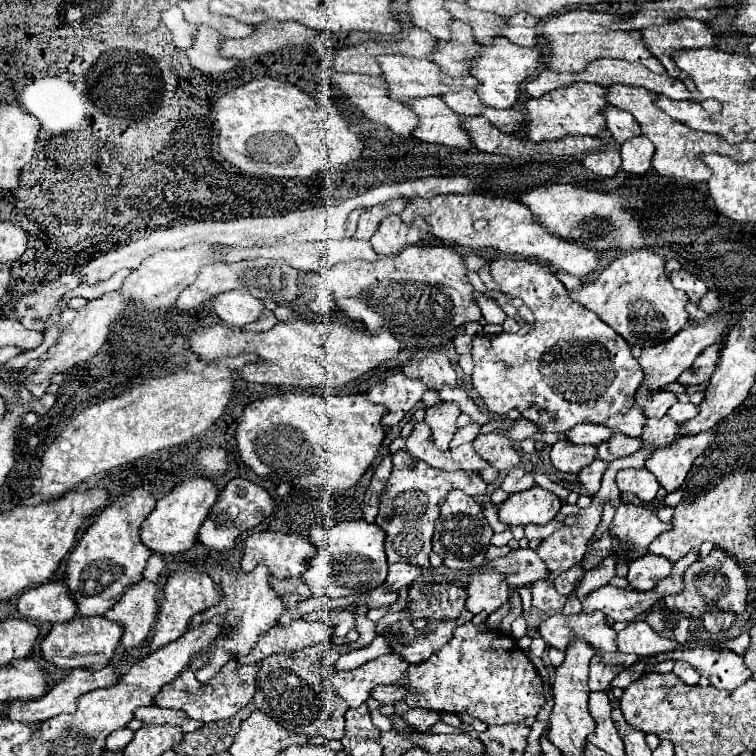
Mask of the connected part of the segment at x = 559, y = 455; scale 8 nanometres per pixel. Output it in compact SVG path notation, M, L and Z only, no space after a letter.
M558 440L550 452L550 460L556 470L574 474L578 474L594 458L596 458L596 446L576 446L568 440Z

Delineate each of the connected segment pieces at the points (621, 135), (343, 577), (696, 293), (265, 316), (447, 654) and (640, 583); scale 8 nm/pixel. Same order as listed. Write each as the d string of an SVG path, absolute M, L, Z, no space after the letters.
M606 106L606 110L602 110L602 116L606 118L606 128L612 134L612 138L622 144L628 138L634 138L640 134L640 126L634 120L634 116L630 112L618 110L614 106Z
M364 520L340 522L332 528L312 528L310 542L316 546L316 556L310 560L302 580L314 596L326 598L342 598L348 594L364 594L374 590L386 580L388 574L384 538L386 532L378 524L368 524Z
M680 268L680 270L672 272L670 280L672 280L672 284L674 284L676 288L682 288L692 302L698 302L700 296L706 294L706 284L704 284L696 274L688 272L686 268Z
M264 310L260 314L260 318L254 322L254 324L246 324L244 330L270 330L274 324L276 324L276 316L272 314L272 310Z
M468 622L454 630L454 636L448 644L436 650L426 662L418 666L410 666L406 670L406 698L404 702L410 708L426 708L434 712L454 712L454 714L470 714L484 724L512 724L524 722L528 716L536 716L540 706L546 702L542 696L542 680L528 660L524 650L518 646L514 638L510 638L504 630L488 628L486 624L476 626Z
M644 554L636 560L632 560L628 564L628 582L636 588L636 590L652 590L656 588L656 584L670 576L672 572L672 562L662 558L662 556L656 556L656 554Z

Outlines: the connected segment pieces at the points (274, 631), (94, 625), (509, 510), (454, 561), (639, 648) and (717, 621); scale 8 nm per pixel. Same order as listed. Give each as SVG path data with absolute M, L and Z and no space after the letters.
M292 620L288 626L282 626L278 622L259 637L254 650L250 650L250 654L246 656L246 662L260 662L264 656L270 656L270 654L294 652L318 642L326 642L332 636L334 636L332 622Z
M76 616L70 622L52 626L50 634L42 640L42 656L44 656L44 660L52 662L60 670L78 668L78 666L88 666L88 668L98 670L100 666L108 664L120 638L122 638L122 628L116 626L116 622L108 622L108 618L104 618L104 616L94 616L94 618Z
M532 486L524 492L518 494L510 494L510 498L500 506L500 520L506 524L546 524L550 522L558 510L560 510L562 502L560 498L542 488L542 486Z
M452 490L440 508L440 518L436 520L436 530L432 538L434 552L444 558L444 564L448 568L466 572L484 564L486 558L484 554L490 546L490 538L492 538L492 528L484 518L482 506L462 490Z
M636 620L628 628L618 632L616 646L618 646L620 652L626 652L626 654L654 656L654 654L660 654L660 652L676 650L678 642L658 636L644 620Z
M704 612L702 614L702 624L708 632L720 632L730 628L734 622L734 614L730 612Z

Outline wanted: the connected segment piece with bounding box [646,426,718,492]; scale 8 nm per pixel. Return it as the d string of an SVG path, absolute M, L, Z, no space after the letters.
M718 426L702 434L684 436L670 448L656 450L646 462L646 468L658 478L666 492L678 490L684 484L690 466L696 464L696 460L702 460L702 450L710 450L710 444L714 444L714 432L718 432Z

